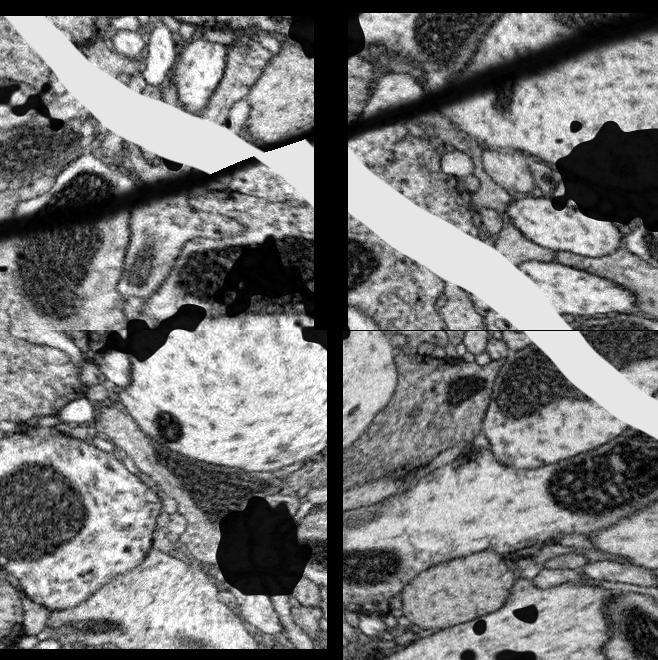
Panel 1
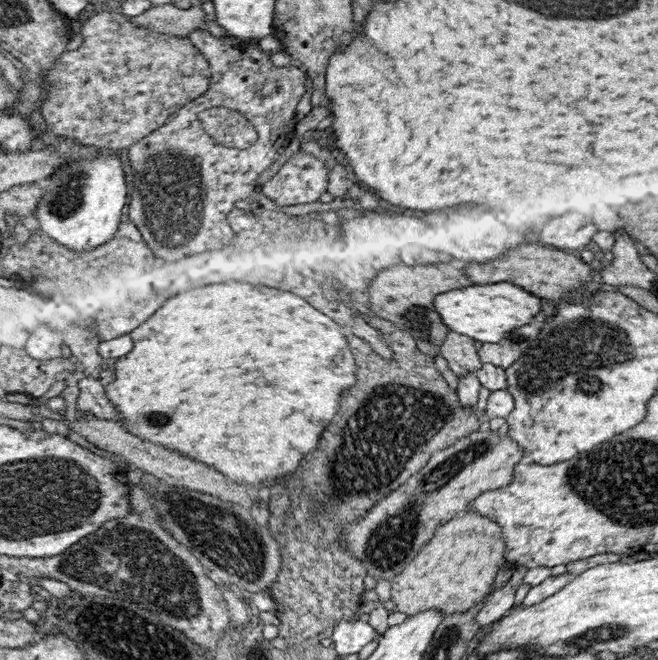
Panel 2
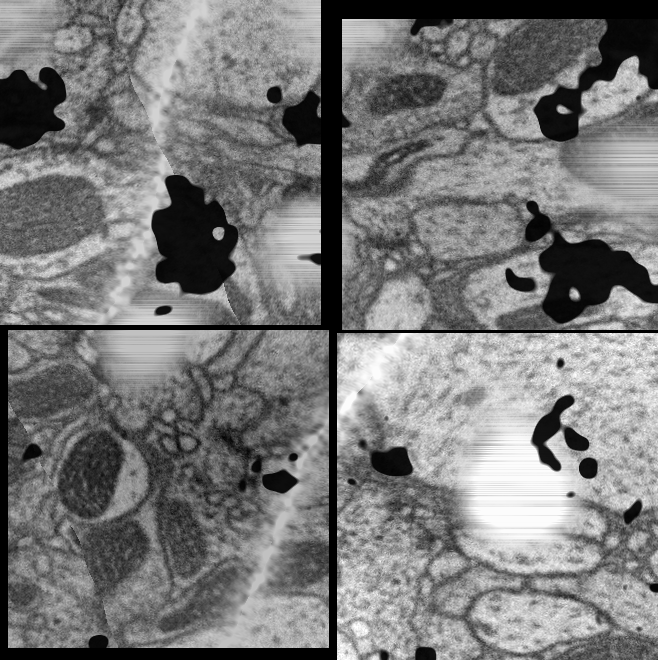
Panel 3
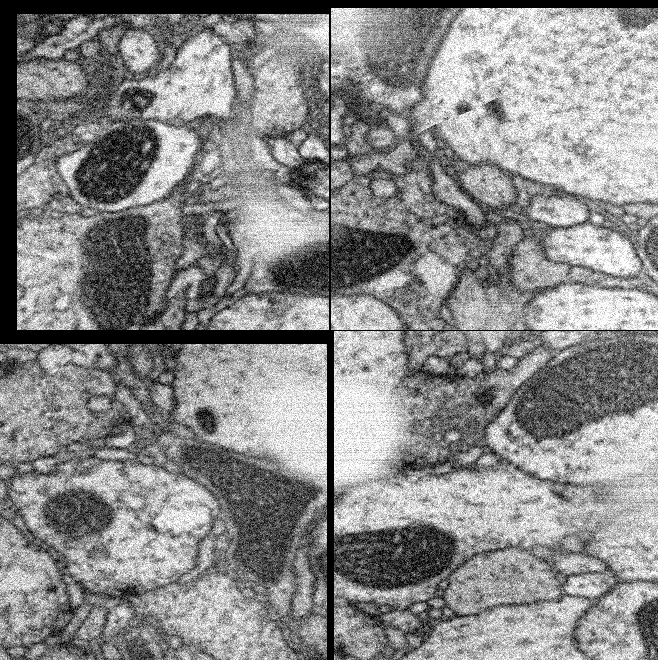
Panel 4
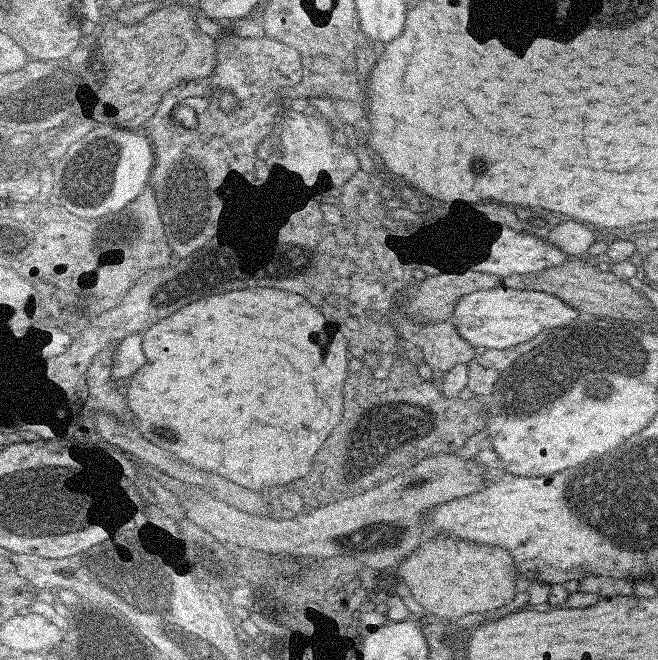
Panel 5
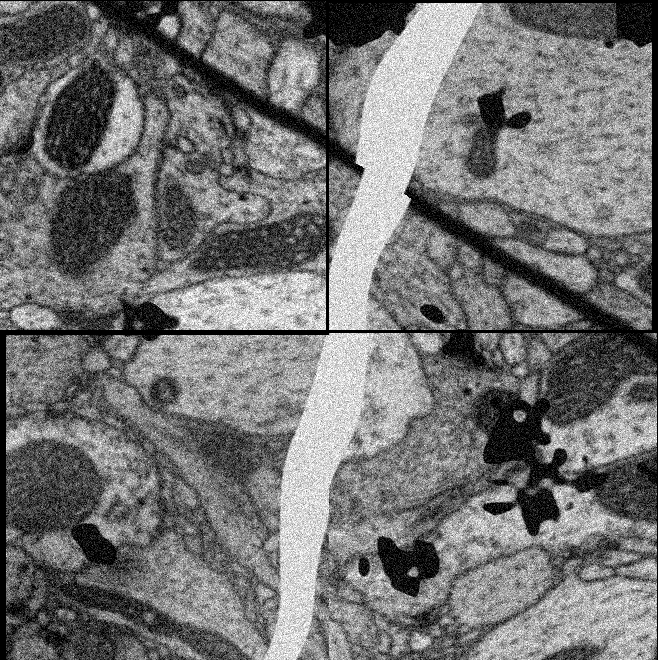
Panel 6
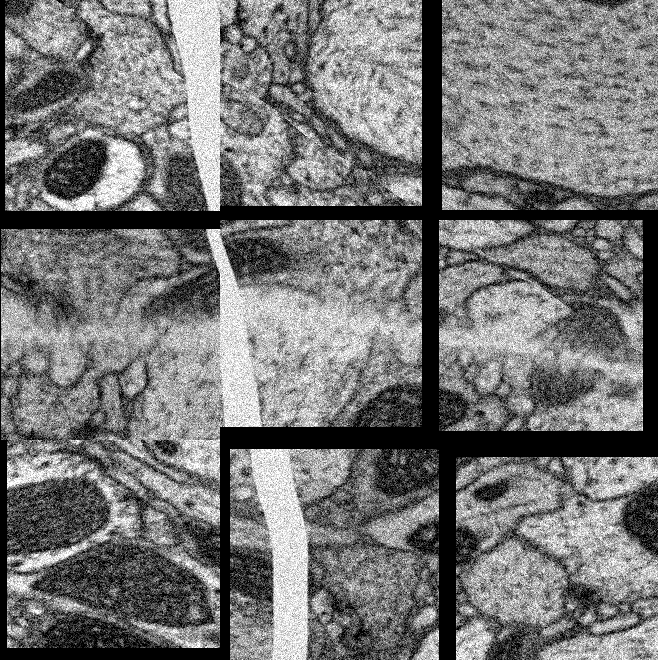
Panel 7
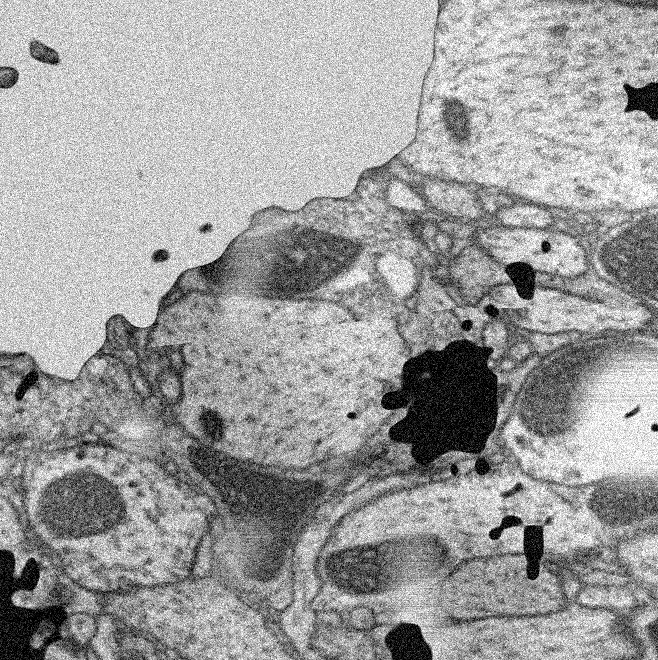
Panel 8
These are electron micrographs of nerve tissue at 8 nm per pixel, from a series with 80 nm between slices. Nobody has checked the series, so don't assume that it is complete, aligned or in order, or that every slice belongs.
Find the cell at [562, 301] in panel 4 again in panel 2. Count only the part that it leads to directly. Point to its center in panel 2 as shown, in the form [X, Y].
[482, 312]

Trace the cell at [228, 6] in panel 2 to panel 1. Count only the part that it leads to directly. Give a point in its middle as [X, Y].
[199, 72]

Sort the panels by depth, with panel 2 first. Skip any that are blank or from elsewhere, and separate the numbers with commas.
2, 7, 5, 3, 6, 1, 8, 4

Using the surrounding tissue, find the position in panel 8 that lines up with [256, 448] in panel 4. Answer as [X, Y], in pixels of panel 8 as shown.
[267, 454]

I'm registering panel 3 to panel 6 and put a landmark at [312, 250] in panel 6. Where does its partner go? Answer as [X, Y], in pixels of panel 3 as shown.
[324, 574]

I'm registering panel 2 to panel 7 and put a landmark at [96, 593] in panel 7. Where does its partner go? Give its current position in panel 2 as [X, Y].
[116, 583]

